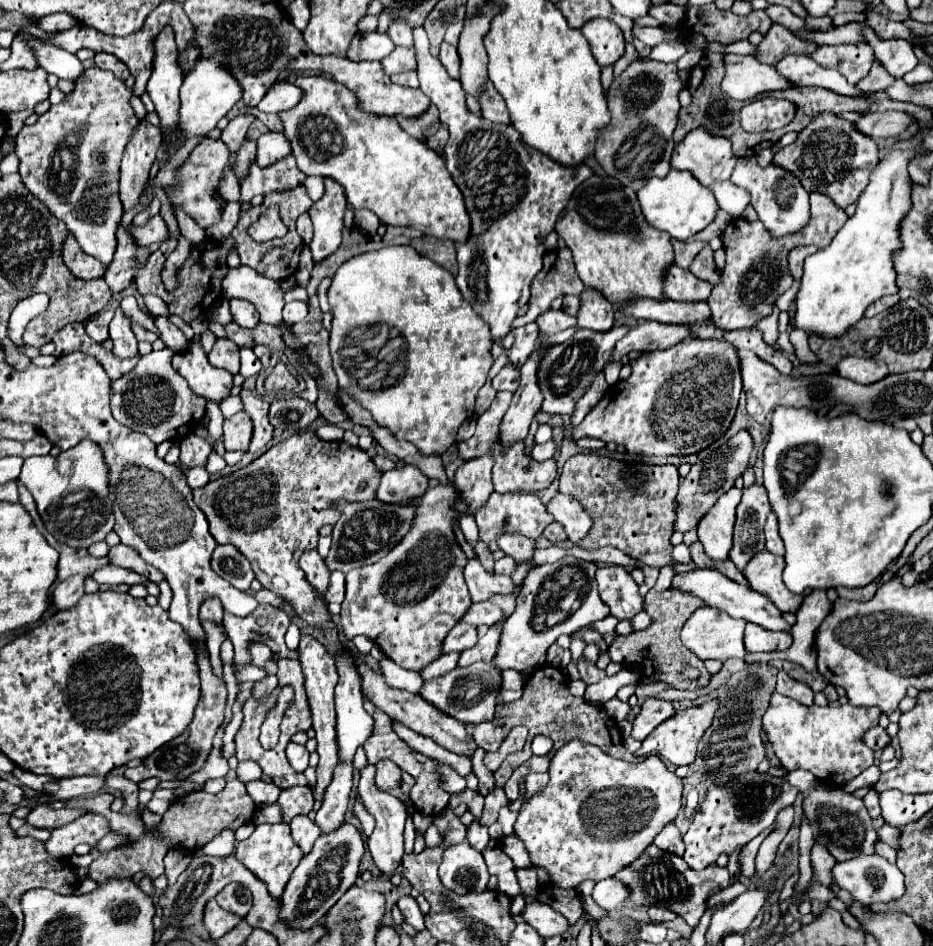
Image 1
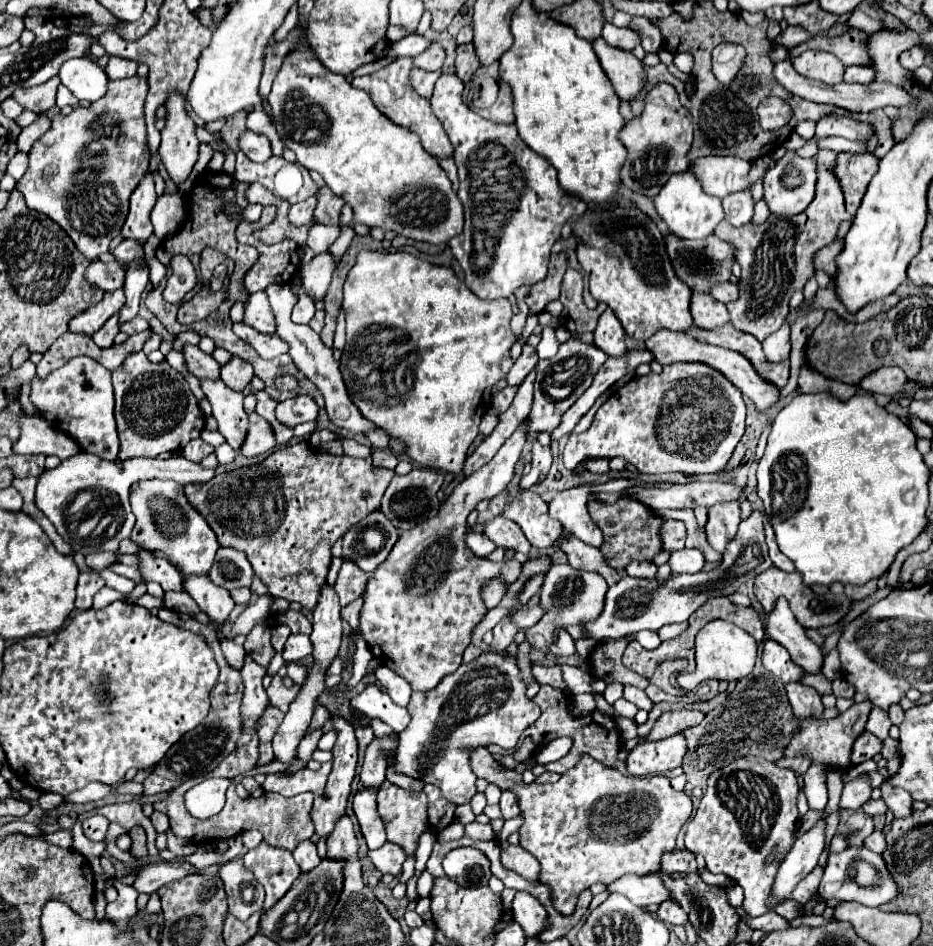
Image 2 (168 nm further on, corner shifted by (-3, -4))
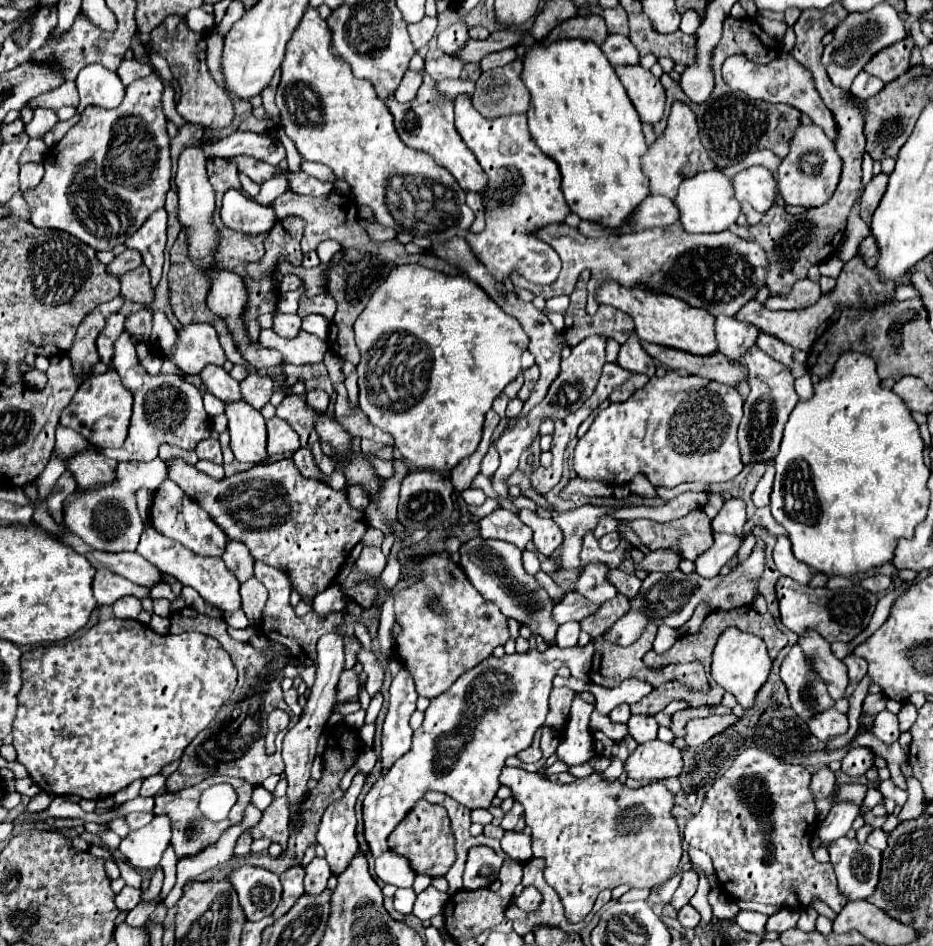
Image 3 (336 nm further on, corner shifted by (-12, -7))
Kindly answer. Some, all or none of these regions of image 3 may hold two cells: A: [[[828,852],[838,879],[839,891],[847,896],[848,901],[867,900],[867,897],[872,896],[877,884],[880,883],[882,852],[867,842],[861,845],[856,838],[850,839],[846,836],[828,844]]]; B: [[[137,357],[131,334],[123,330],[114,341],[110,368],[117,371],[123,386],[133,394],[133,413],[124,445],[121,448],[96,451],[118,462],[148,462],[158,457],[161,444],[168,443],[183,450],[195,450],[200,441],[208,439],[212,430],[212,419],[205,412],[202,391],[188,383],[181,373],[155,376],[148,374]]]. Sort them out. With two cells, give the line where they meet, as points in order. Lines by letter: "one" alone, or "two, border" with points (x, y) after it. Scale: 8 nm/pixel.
A: one
B: one

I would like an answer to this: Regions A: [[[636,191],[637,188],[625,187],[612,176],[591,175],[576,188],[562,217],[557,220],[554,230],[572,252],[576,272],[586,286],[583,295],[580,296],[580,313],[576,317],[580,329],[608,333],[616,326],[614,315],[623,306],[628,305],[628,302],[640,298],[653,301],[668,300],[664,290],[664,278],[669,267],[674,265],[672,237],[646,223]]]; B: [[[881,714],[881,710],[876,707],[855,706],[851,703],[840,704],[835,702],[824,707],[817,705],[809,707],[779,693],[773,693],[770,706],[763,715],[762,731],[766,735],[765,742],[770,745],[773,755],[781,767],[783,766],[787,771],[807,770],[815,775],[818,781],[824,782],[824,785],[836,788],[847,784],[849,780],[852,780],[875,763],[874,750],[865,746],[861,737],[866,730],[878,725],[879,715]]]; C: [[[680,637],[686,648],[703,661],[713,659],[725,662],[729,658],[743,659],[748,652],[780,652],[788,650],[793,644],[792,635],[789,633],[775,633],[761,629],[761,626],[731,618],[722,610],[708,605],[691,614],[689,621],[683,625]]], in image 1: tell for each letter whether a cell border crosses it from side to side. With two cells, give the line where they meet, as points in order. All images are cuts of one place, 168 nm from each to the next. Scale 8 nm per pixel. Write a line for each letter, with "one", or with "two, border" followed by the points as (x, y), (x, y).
A: two, border (586, 287), (595, 289), (617, 310)
B: one
C: two, border (747, 622), (743, 630), (743, 645), (748, 651)

